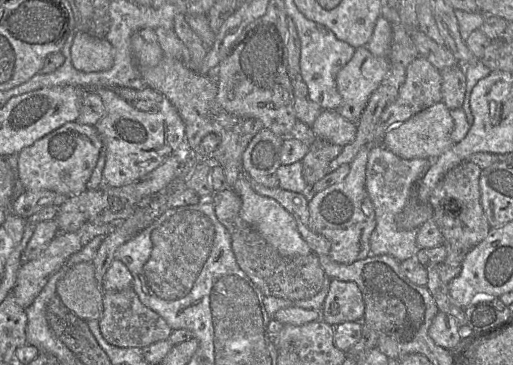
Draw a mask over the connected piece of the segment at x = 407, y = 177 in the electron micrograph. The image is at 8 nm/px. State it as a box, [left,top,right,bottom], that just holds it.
[365,143,432,262]

